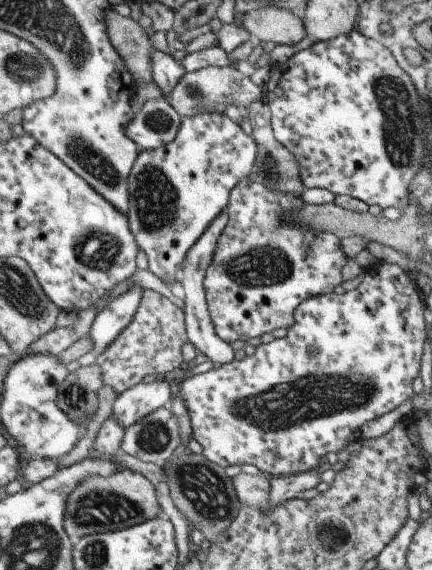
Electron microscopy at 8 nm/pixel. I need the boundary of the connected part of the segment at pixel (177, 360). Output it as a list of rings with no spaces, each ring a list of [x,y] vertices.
[[[144,291],[134,320],[109,349],[97,357],[97,365],[102,369],[103,383],[120,395],[138,386],[146,375],[159,375],[186,367],[182,357],[182,345],[186,341],[189,341],[189,336],[185,311],[158,291]]]

